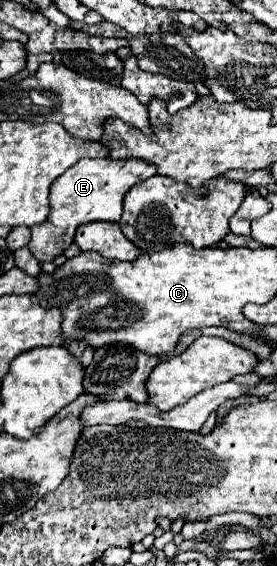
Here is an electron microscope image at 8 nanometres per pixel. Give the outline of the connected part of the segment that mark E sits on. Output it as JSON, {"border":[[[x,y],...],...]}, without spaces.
{"border":[[[81,159],[73,167],[69,167],[63,175],[59,175],[49,193],[51,213],[47,221],[37,227],[31,227],[29,251],[37,261],[53,261],[61,255],[75,239],[75,231],[83,223],[91,221],[119,221],[123,213],[123,197],[137,183],[157,173],[155,165],[149,165],[139,159]]]}

